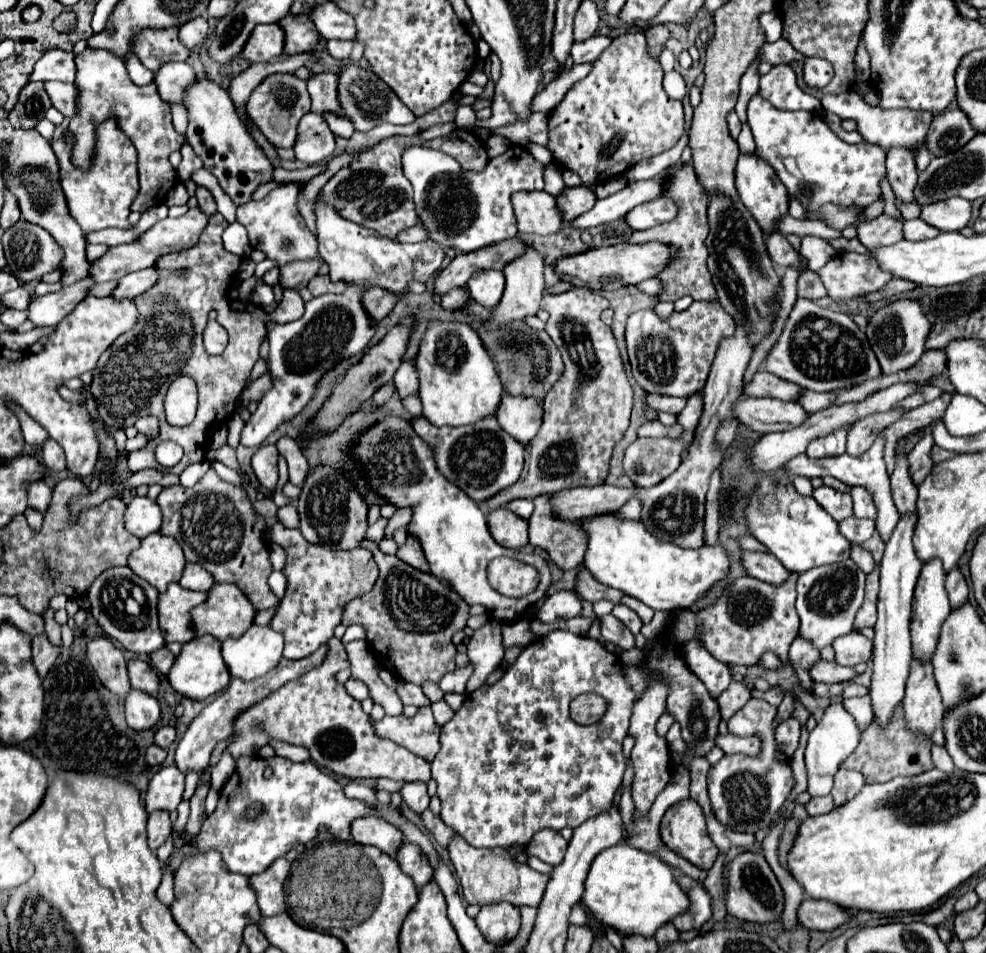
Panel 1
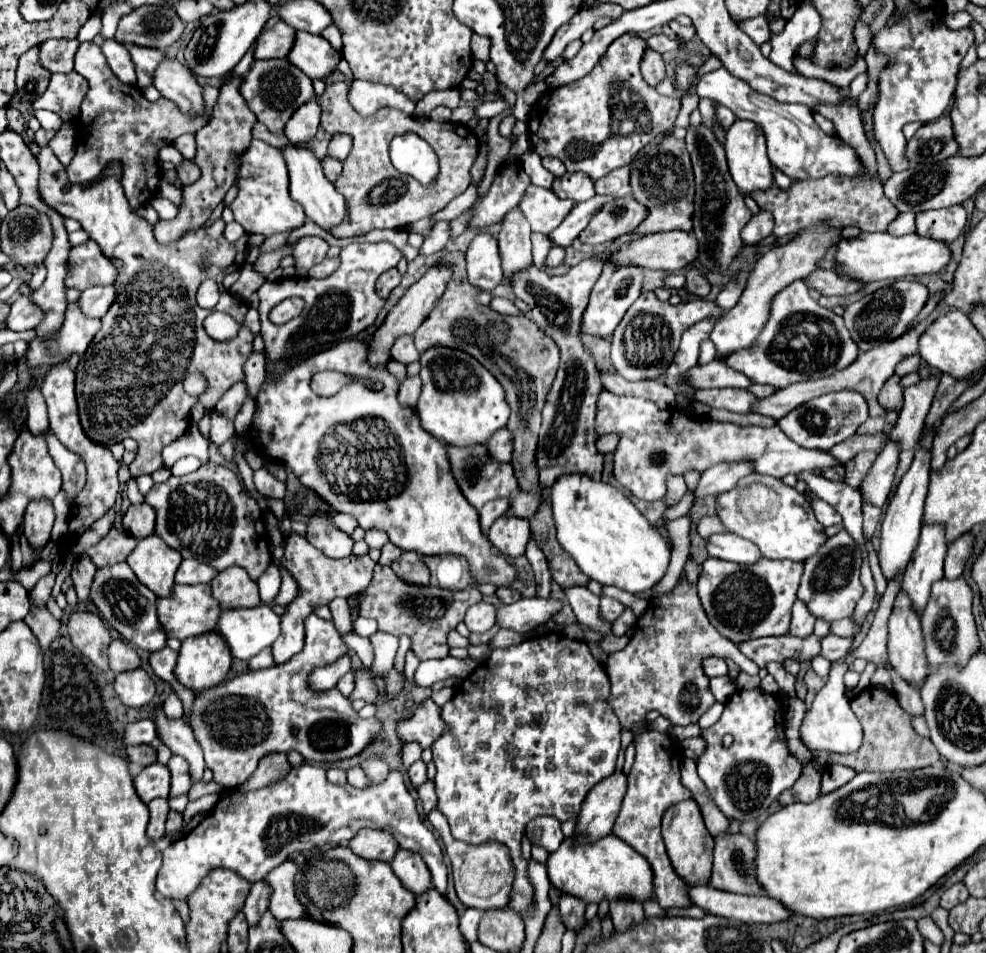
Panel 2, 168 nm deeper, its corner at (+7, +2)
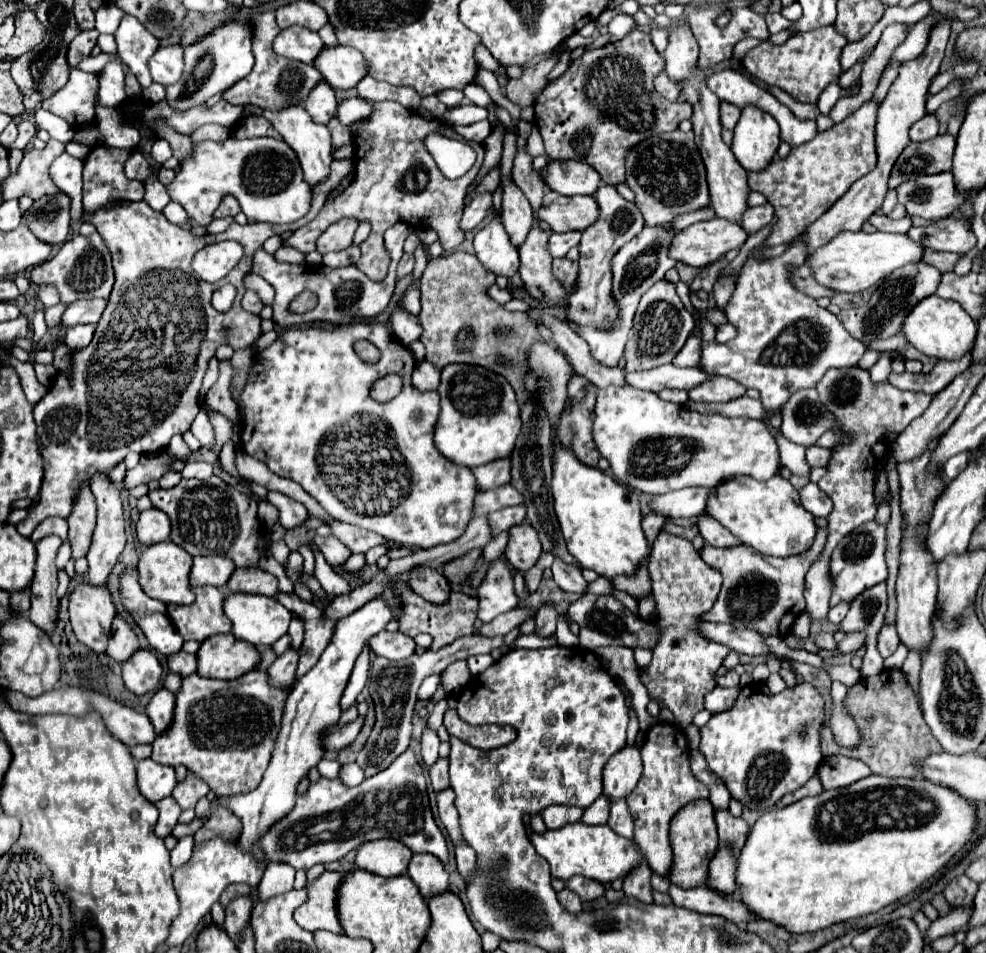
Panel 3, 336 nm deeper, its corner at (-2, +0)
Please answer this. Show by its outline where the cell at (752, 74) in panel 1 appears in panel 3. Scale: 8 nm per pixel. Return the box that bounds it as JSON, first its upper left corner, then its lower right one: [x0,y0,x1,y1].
[731,106,779,172]

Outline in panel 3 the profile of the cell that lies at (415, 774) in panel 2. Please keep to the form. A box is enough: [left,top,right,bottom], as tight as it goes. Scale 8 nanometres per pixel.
[421,728,439,768]

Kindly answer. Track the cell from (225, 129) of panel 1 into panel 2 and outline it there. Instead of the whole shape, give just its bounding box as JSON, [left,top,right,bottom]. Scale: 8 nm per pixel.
[152,56,204,114]

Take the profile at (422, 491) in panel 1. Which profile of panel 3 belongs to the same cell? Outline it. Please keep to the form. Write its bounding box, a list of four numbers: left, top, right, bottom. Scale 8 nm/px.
[241,324,477,550]

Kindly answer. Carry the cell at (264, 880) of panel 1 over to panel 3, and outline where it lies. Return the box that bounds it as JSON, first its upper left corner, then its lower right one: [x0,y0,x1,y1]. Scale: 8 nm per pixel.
[295,872,343,934]

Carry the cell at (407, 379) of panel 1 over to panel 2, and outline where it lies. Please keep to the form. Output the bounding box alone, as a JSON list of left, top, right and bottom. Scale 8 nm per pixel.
[392,334,420,364]

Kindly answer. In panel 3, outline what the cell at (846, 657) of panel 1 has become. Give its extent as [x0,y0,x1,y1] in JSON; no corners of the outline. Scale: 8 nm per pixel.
[815,632,837,652]

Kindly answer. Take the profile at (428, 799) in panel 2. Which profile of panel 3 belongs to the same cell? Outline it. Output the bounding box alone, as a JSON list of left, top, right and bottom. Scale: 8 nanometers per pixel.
[429,758,449,792]

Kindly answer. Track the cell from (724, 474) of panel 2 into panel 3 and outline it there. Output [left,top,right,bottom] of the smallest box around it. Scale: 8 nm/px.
[651,488,713,518]

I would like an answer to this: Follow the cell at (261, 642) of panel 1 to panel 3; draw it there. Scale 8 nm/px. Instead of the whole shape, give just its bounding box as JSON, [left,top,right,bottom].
[225,594,291,646]

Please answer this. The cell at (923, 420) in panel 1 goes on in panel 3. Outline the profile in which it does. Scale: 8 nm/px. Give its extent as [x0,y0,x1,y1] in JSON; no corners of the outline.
[807,446,833,466]

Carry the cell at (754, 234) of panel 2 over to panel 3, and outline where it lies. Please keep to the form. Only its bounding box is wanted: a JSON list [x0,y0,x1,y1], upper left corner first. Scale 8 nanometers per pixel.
[741,204,775,236]

